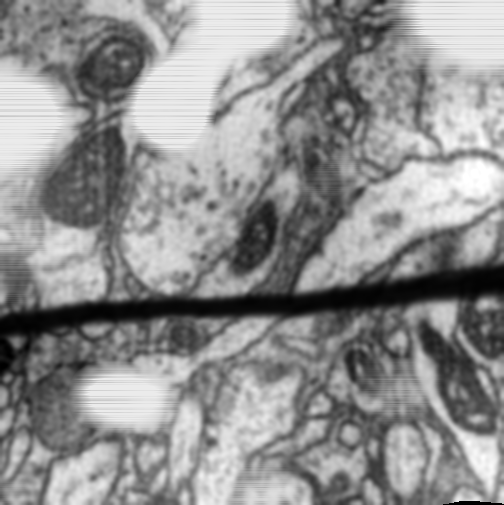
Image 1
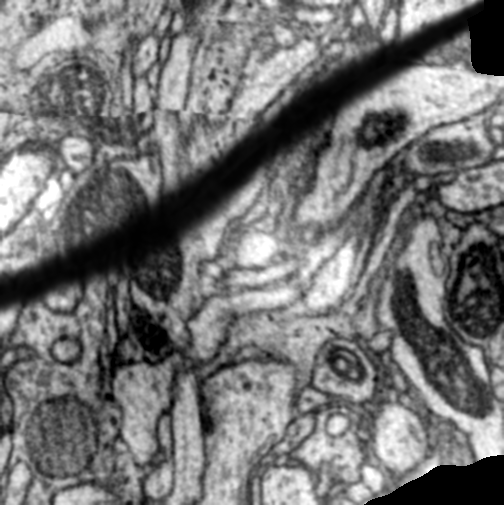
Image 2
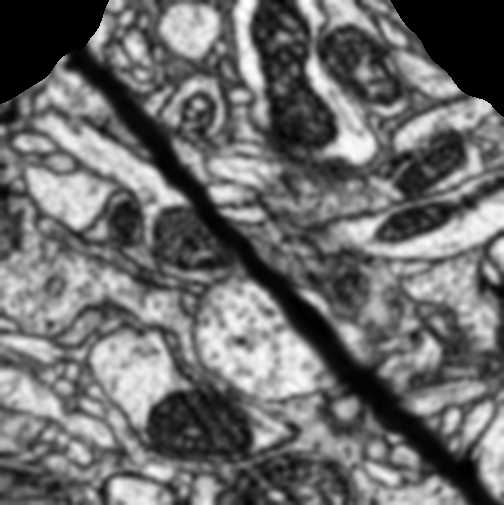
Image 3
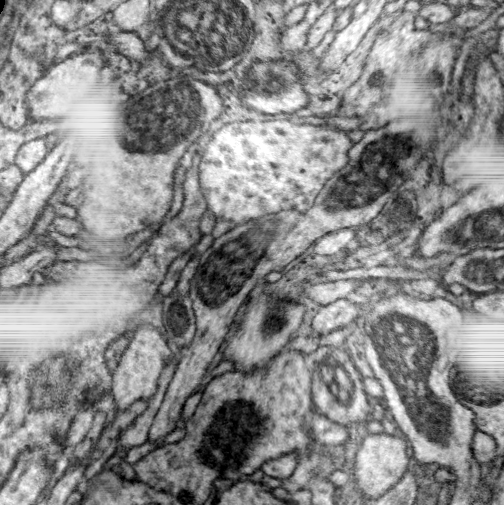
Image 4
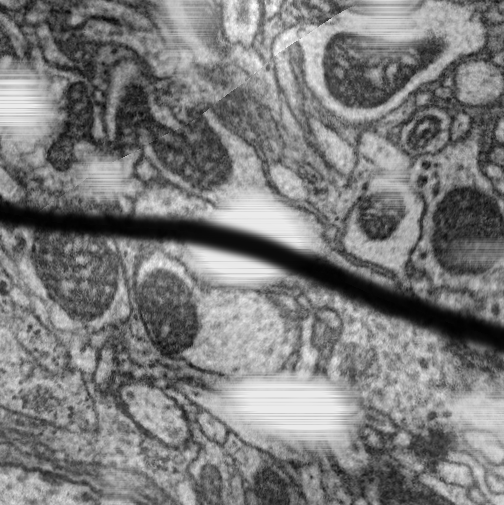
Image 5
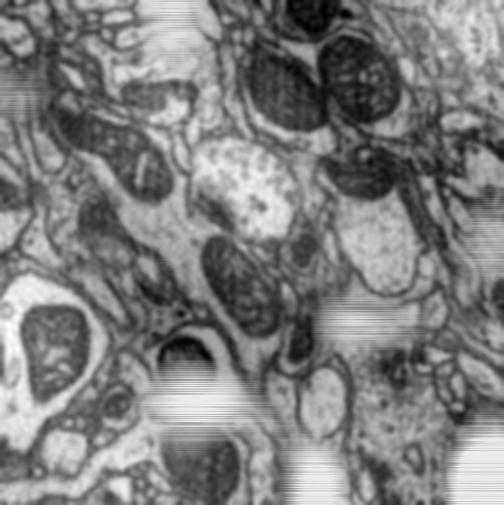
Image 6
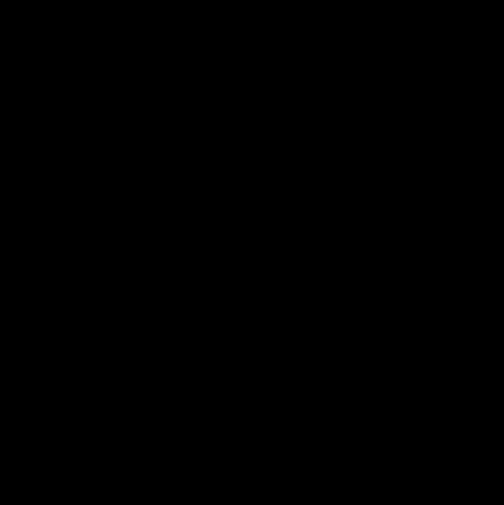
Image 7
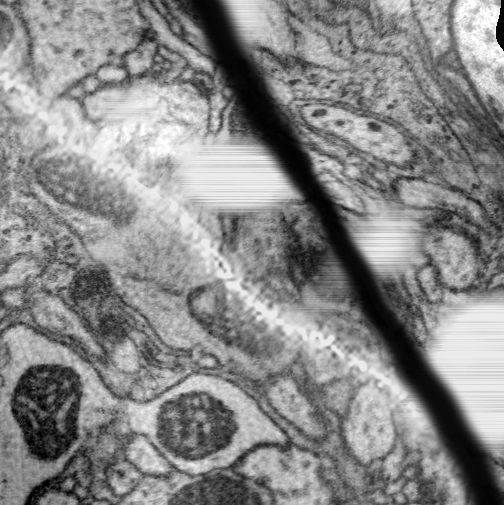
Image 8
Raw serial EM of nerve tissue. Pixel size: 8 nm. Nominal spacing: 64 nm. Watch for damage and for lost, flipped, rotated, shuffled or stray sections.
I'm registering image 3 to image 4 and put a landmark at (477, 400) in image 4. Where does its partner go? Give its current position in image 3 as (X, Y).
(339, 37)

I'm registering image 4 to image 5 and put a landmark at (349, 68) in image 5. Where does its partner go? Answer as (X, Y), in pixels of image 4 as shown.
(405, 332)

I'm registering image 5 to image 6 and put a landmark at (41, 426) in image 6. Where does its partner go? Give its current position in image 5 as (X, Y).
(446, 58)

